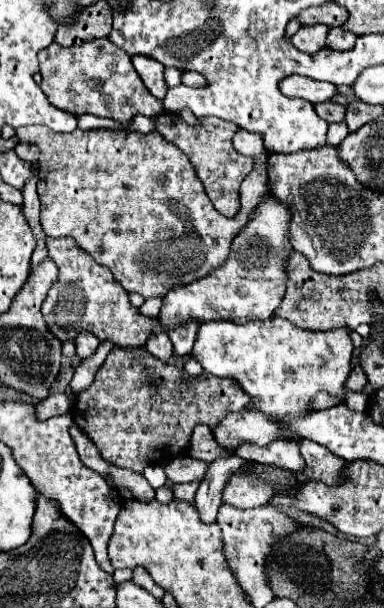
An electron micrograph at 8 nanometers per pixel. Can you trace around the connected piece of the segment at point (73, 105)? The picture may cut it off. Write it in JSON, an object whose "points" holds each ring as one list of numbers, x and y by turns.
{"points":[[94,39,82,47,60,47,52,43,48,49,40,51,40,89,48,101,72,115,96,115,108,117,120,123,132,121,136,115,156,117,164,111,162,101,156,99,140,81,130,55,124,49,112,45,110,39]]}

